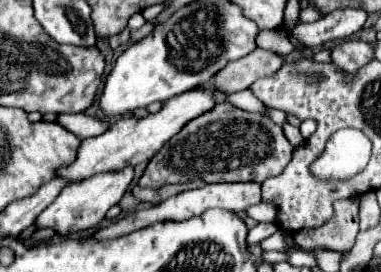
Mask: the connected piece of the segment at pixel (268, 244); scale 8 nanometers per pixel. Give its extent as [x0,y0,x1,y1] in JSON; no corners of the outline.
[260,228,288,251]

